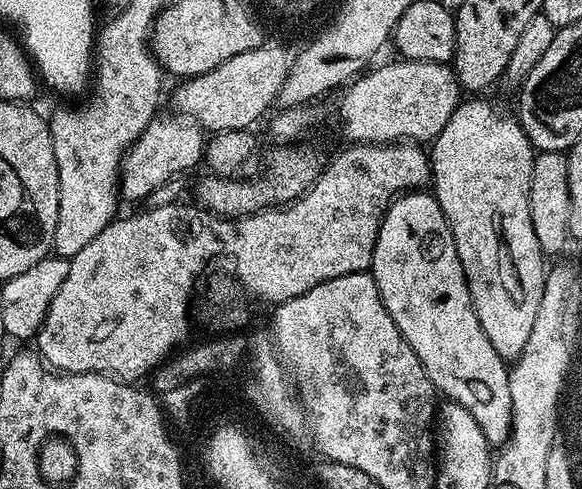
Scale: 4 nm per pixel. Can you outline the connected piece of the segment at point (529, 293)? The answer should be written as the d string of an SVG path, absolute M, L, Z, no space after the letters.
M480 99L461 100L441 133L431 142L430 189L454 235L458 259L462 263L482 331L486 331L486 339L490 339L500 357L515 359L523 351L525 338L530 337L530 330L534 327L546 276L546 254L540 249L530 213L531 172L538 153L513 114L511 117L488 101L476 100Z

